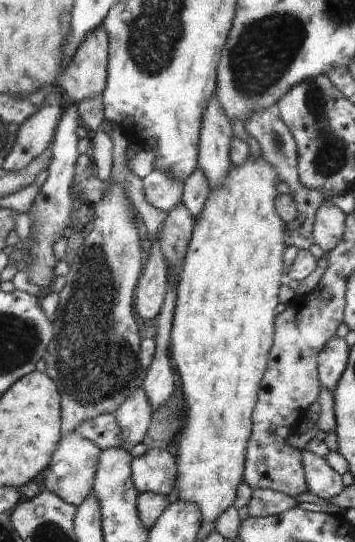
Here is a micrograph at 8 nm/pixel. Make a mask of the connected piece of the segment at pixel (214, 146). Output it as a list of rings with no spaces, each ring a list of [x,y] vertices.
[[[215,95],[210,97],[202,113],[198,131],[198,163],[212,190],[231,166],[228,156],[232,135],[229,120],[224,116]]]

